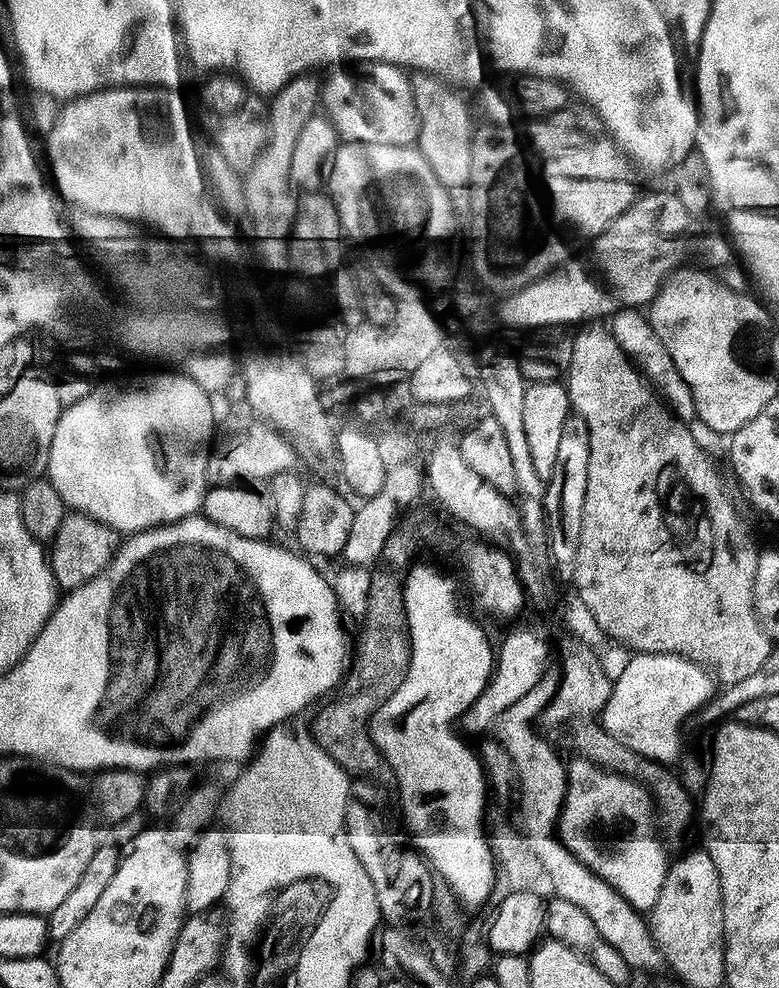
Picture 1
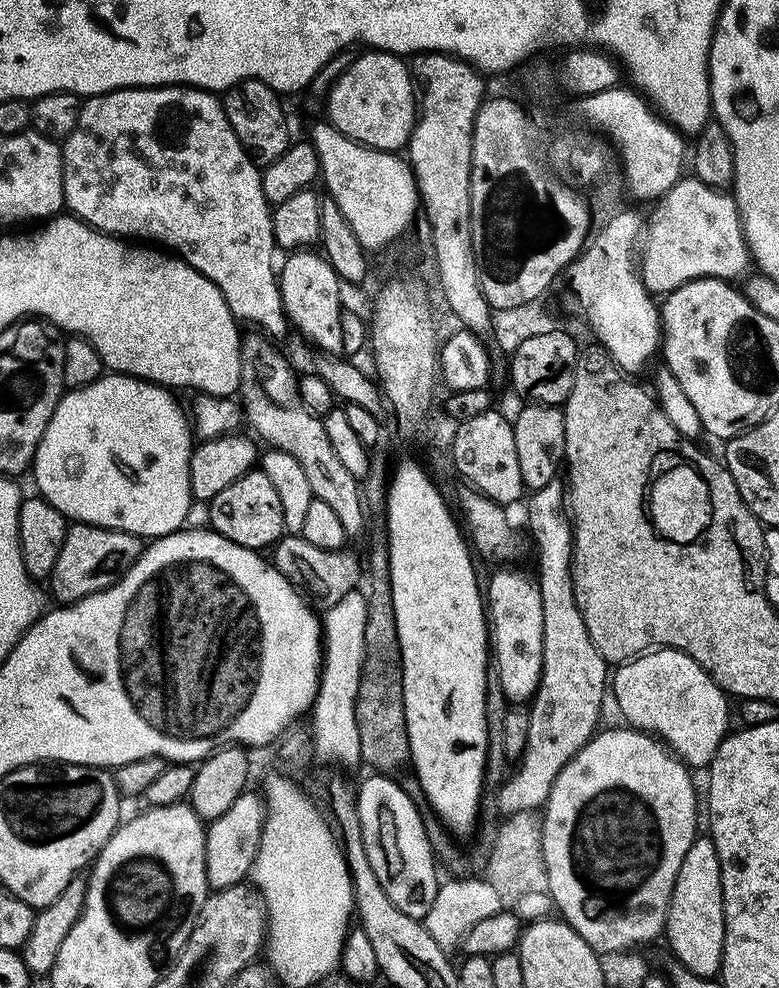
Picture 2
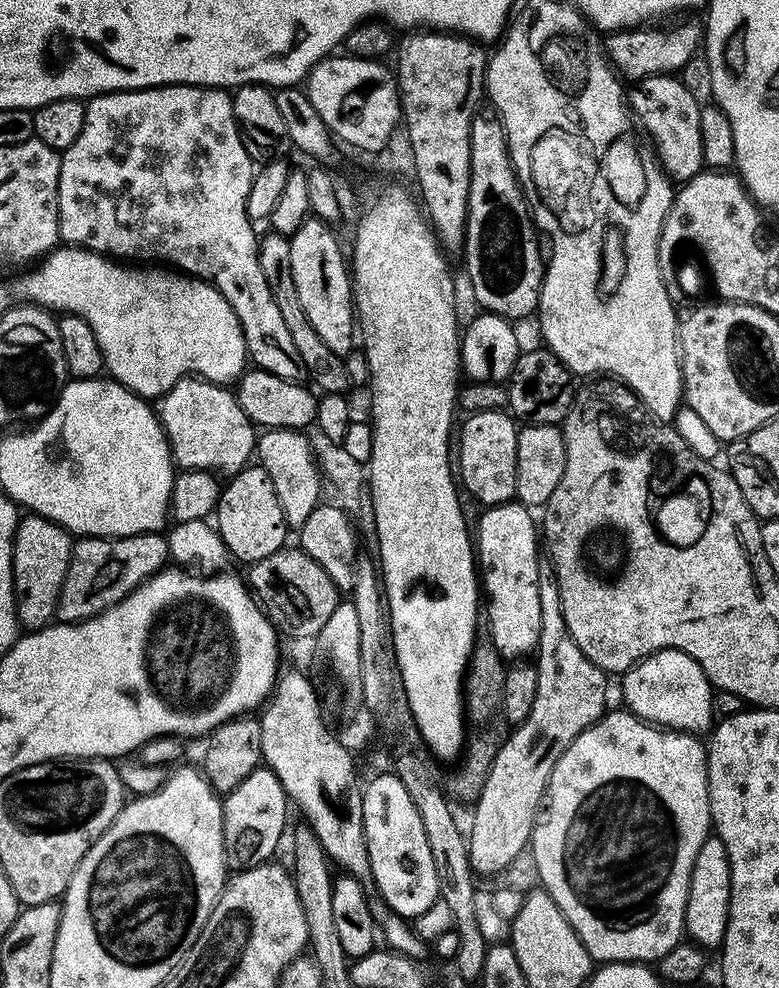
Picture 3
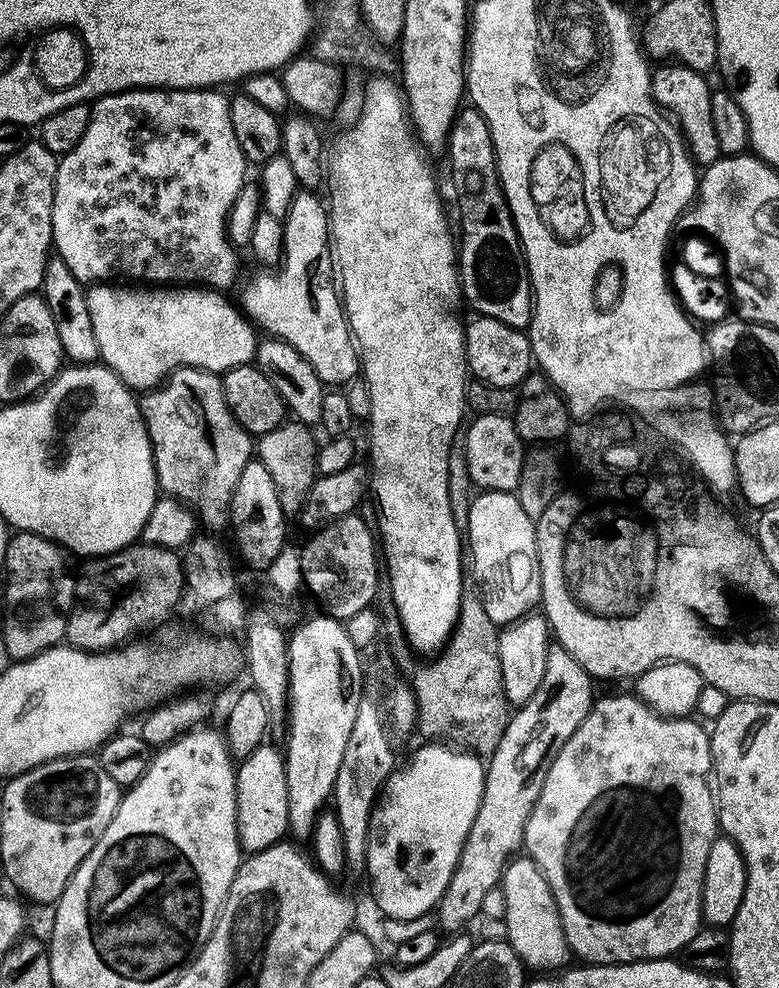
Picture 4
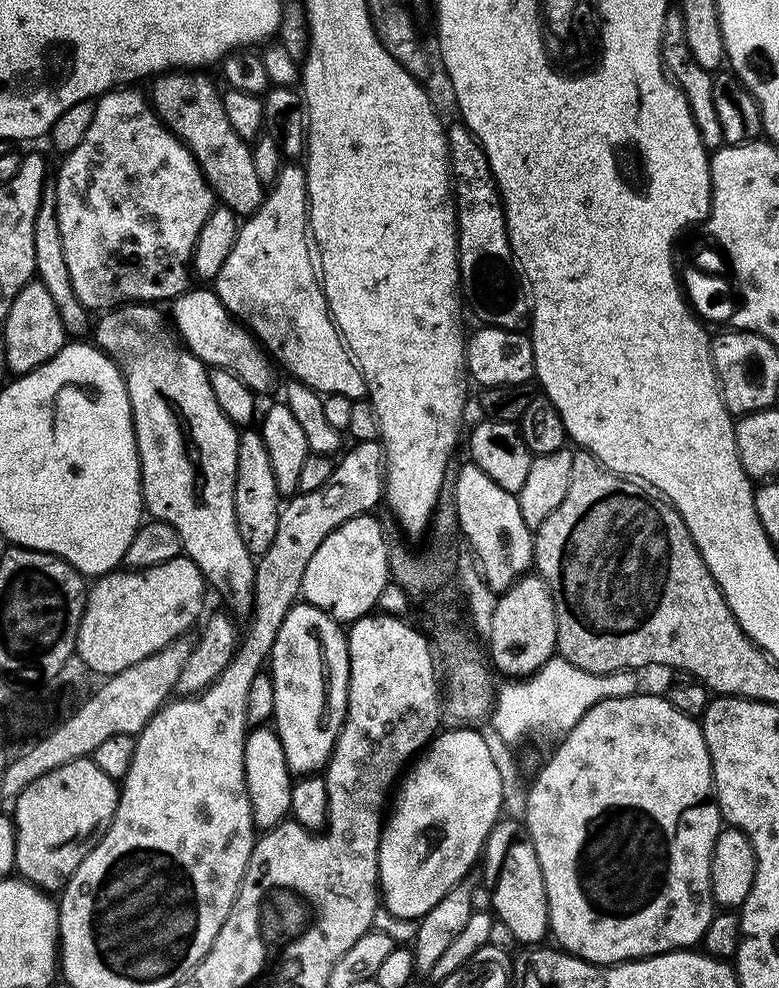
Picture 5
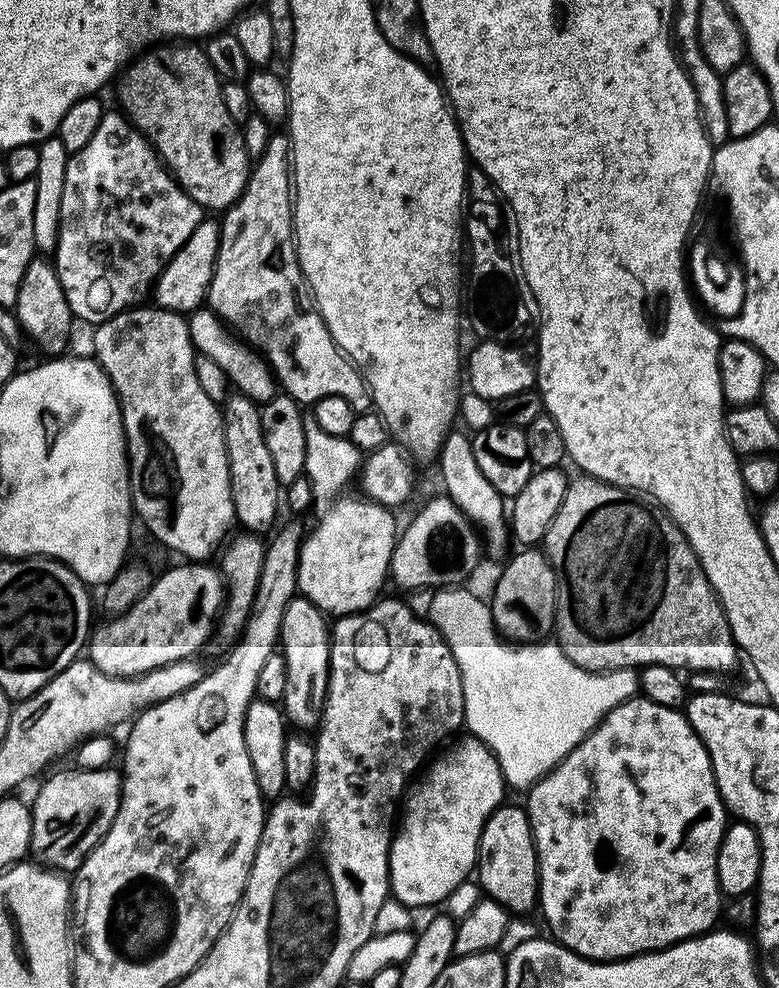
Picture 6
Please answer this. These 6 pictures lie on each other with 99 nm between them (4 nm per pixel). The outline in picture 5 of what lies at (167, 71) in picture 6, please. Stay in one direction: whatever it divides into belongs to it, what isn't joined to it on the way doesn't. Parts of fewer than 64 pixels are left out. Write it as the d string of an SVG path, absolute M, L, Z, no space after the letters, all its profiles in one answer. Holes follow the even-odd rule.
M173 70L151 81L150 103L156 115L184 145L192 151L215 199L223 207L247 218L257 212L265 198L266 186L254 170L254 158L249 141L234 134L234 126L226 118L221 89L216 89L206 77L192 70Z

